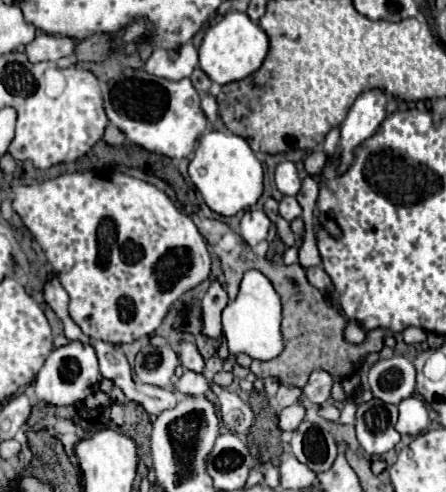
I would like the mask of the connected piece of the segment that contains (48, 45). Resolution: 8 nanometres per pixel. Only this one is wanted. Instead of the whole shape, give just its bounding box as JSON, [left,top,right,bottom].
[25,33,75,63]

